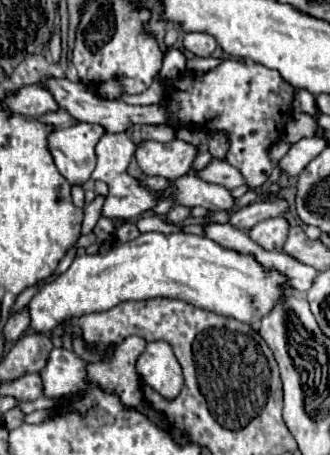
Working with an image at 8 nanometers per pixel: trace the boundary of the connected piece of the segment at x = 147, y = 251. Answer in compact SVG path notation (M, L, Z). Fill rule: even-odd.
M142 233L130 243L112 247L106 255L78 255L66 273L44 285L32 297L30 327L46 333L72 317L108 311L122 301L152 297L182 299L194 307L254 325L284 297L286 283L286 275L266 271L254 255L226 249L208 237L190 233Z

